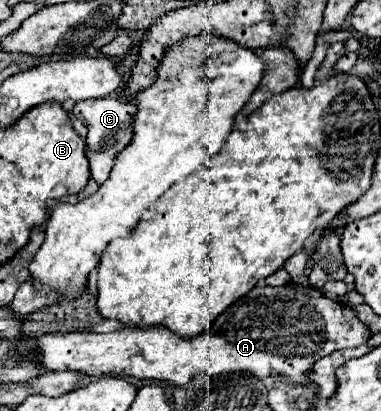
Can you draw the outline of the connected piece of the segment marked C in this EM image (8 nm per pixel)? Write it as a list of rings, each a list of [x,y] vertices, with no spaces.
[[[116,96],[94,98],[94,100],[80,100],[80,102],[76,102],[72,114],[88,128],[86,156],[90,160],[90,172],[92,172],[92,178],[98,184],[102,184],[108,178],[110,170],[112,170],[112,162],[114,162],[116,154],[120,150],[124,150],[126,144],[130,142],[130,136],[132,136],[130,122],[132,122],[132,118],[136,114],[136,104],[120,100]]]

